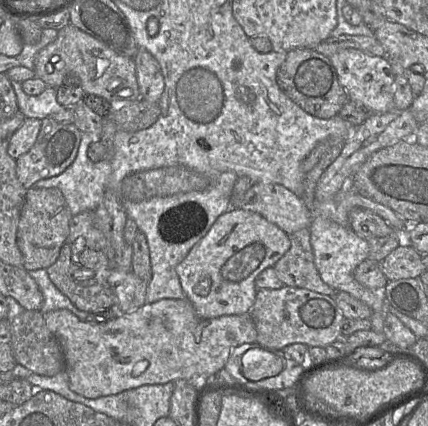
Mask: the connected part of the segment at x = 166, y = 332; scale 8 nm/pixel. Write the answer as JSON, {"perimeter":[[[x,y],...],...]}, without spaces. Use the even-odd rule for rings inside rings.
{"perimeter":[[[161,299],[153,303],[145,303],[137,310],[126,313],[117,314],[116,317],[102,324],[92,324],[90,322],[81,321],[71,311],[67,309],[55,310],[44,315],[44,322],[47,328],[56,336],[61,344],[65,358],[65,372],[69,377],[69,387],[75,393],[89,398],[95,399],[103,396],[115,395],[122,391],[137,388],[142,385],[164,384],[170,381],[196,381],[197,385],[207,384],[205,379],[214,375],[216,372],[224,368],[231,352],[234,348],[245,343],[257,342],[257,331],[250,313],[240,315],[222,315],[214,318],[201,318],[195,312],[192,303],[187,299]]]}

